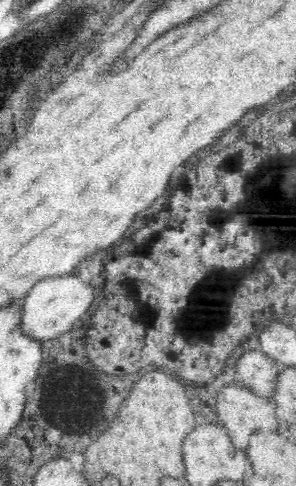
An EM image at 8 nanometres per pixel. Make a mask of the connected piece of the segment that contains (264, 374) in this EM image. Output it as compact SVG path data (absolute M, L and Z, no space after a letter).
M257 346L249 353L243 353L235 361L236 380L251 387L269 387L275 383L279 366L277 362L265 354Z

